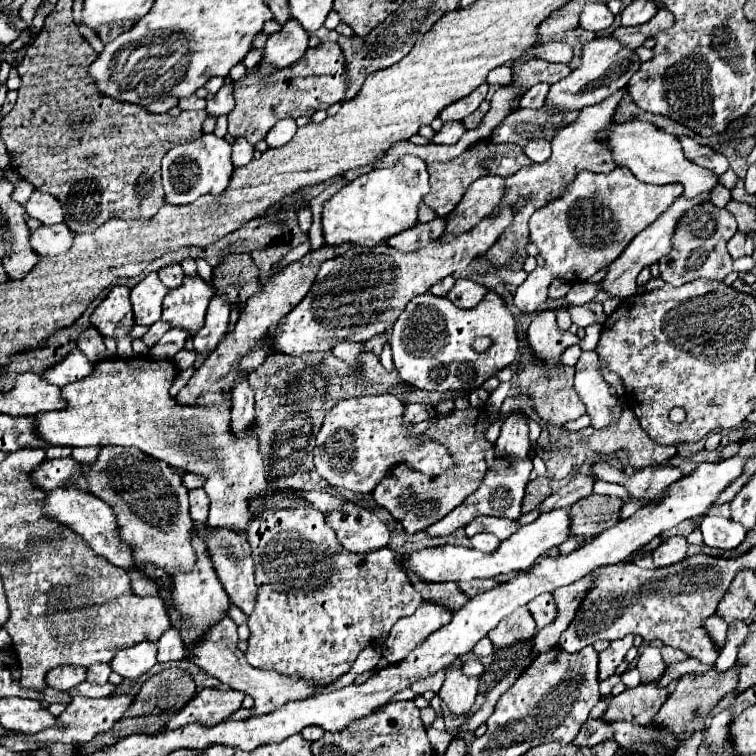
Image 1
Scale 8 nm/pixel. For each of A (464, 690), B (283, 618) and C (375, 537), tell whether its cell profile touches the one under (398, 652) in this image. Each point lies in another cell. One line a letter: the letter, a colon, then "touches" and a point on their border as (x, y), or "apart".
A: apart
B: touches (404, 616)
C: apart

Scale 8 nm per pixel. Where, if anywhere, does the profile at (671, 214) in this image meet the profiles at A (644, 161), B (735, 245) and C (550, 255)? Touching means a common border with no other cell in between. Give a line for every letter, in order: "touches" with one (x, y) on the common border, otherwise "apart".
A: touches (696, 195)
B: apart
C: touches (645, 228)

